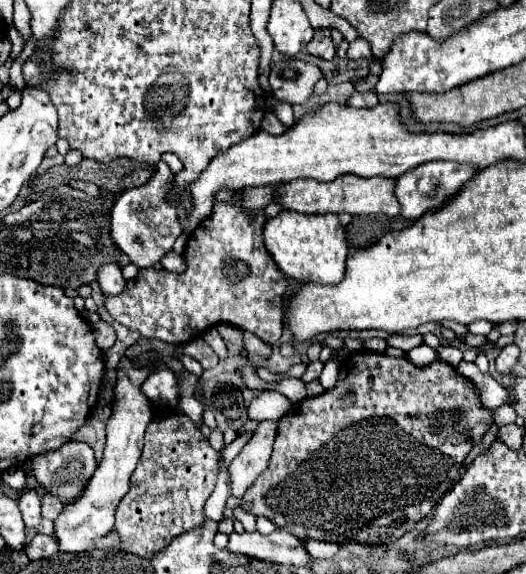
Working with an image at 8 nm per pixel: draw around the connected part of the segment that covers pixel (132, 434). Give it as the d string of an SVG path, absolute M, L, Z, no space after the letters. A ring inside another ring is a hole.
M122 357L118 369L116 369L116 385L114 385L114 403L112 403L112 415L106 425L106 449L104 449L104 459L98 465L96 473L88 481L84 493L70 501L60 517L54 521L56 527L56 537L60 541L62 551L70 553L82 553L90 549L92 541L98 539L100 535L106 535L114 527L114 511L120 499L128 493L130 485L130 475L140 459L142 445L144 445L144 433L148 423L154 417L154 409L146 395L142 393L142 383L146 379L146 373L136 371L130 363L128 357Z

